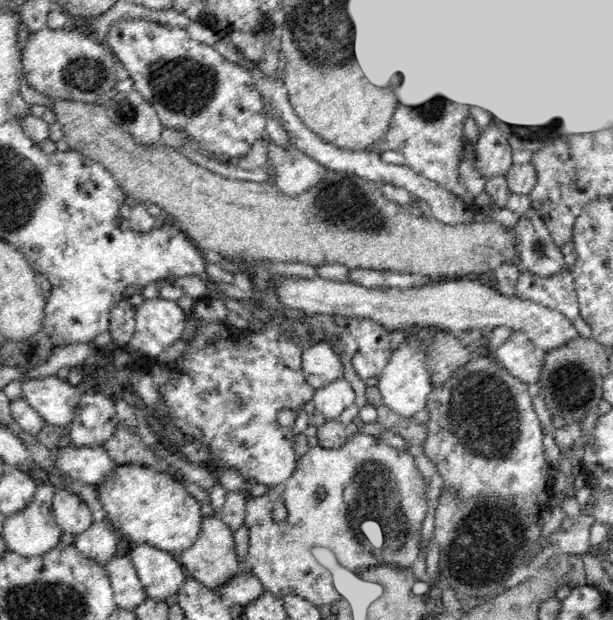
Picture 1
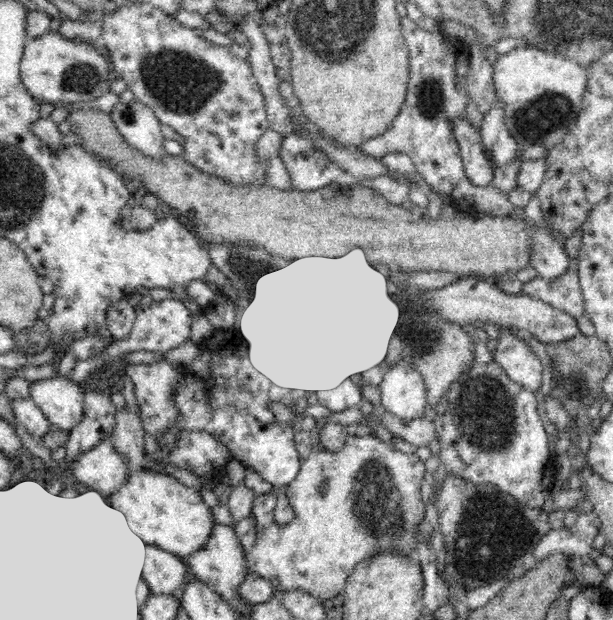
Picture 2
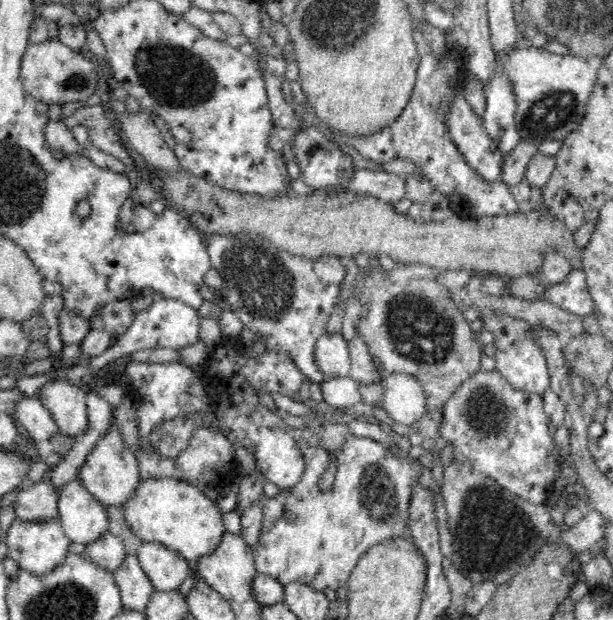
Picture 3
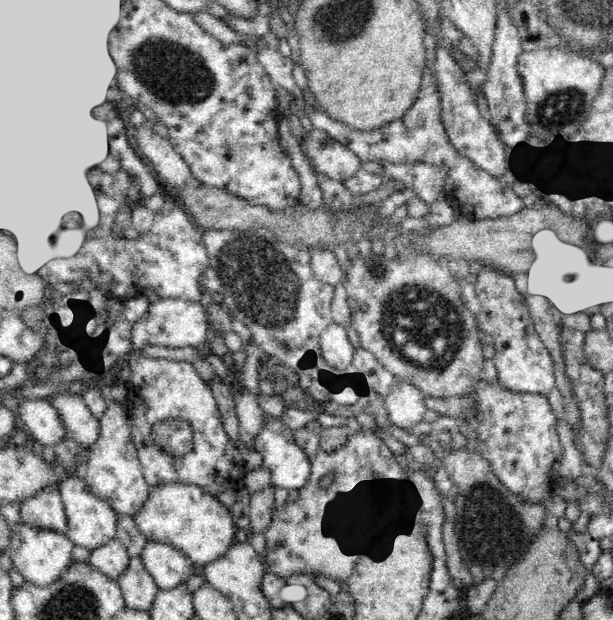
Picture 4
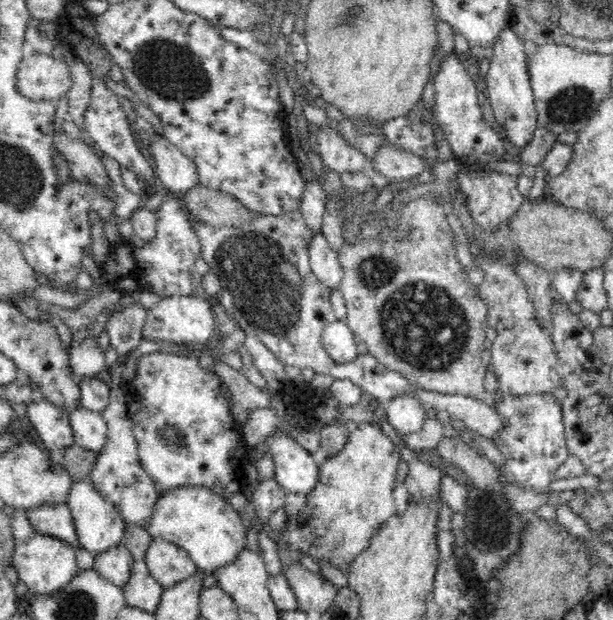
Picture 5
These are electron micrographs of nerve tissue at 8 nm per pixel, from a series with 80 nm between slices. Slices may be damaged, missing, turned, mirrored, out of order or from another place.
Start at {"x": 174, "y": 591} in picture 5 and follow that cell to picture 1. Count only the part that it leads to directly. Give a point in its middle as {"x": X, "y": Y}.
{"x": 153, "y": 614}

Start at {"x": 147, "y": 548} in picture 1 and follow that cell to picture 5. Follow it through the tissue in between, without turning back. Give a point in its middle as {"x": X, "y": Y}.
{"x": 168, "y": 564}

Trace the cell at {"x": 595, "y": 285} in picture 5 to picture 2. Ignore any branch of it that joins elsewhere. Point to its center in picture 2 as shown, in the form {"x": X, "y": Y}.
{"x": 564, "y": 293}

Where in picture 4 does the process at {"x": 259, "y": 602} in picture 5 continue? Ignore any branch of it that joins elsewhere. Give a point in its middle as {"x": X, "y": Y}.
{"x": 238, "y": 575}

